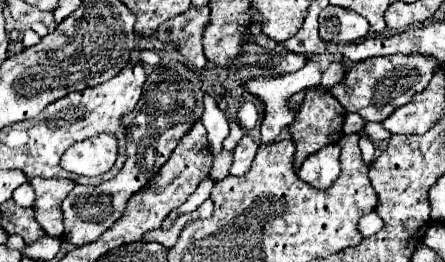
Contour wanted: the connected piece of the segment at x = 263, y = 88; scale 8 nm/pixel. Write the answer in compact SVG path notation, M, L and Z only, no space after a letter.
M308 61L296 73L288 73L280 77L254 77L246 81L246 89L256 97L260 97L266 105L266 115L260 125L264 145L272 145L272 141L278 139L282 127L292 123L294 113L288 107L290 95L294 95L296 91L308 85L316 85L320 77L322 73L318 69L318 63Z

